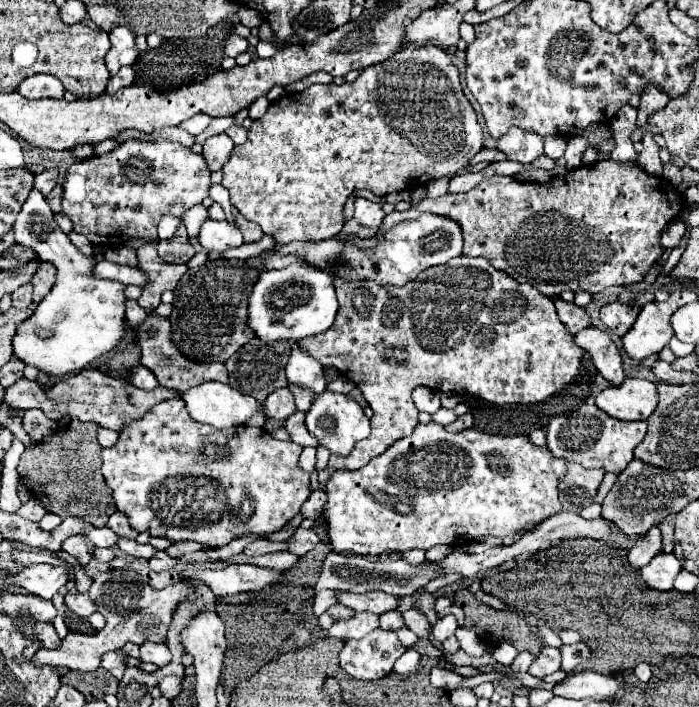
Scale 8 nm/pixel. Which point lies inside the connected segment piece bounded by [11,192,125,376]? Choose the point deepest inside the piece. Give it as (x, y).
(84, 314)

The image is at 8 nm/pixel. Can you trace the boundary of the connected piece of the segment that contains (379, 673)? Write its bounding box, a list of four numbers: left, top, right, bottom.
[341,628,405,680]

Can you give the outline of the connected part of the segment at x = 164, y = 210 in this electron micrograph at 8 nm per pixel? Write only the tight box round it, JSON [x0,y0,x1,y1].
[63,140,211,238]

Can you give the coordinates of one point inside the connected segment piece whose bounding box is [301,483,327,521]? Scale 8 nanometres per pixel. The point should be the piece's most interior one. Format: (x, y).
(310, 509)

